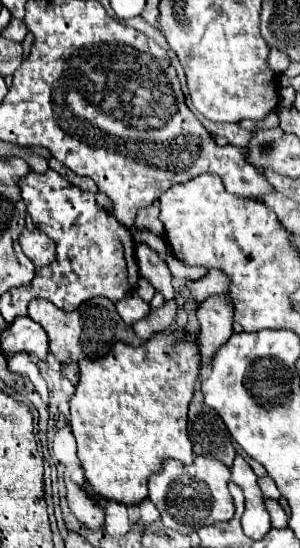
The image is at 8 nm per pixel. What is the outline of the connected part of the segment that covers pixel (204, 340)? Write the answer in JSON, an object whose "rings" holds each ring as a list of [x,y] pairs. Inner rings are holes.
{"rings":[[[228,293],[208,297],[204,303],[200,303],[196,315],[200,321],[198,347],[202,353],[202,365],[206,365],[218,347],[222,347],[234,333],[232,303],[228,303]]]}

